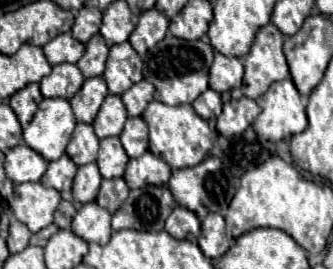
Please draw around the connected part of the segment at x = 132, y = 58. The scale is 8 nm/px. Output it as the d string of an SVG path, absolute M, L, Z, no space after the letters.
M128 42L110 48L104 80L110 94L122 94L142 80L142 60Z

